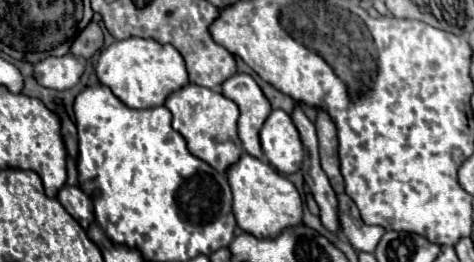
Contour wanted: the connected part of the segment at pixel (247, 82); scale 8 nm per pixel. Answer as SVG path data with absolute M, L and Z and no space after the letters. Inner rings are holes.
M236 73L228 77L222 83L222 95L232 99L240 109L238 137L244 151L262 159L264 153L260 147L260 127L272 111L270 101L264 97L258 83L246 73Z

